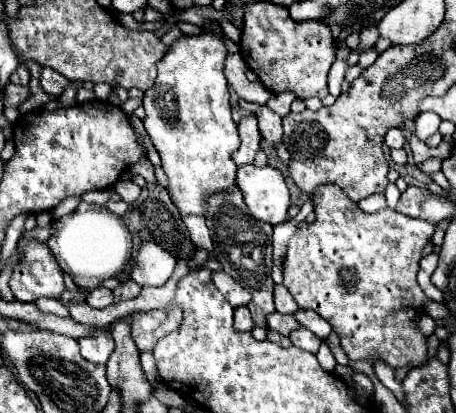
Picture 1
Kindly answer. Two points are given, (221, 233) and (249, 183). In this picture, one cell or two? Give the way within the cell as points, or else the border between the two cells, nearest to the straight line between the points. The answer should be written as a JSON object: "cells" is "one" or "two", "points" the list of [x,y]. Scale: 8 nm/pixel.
{"cells":"two","points":[[235,183],[237,183],[244,195],[244,200],[250,214],[273,227]]}

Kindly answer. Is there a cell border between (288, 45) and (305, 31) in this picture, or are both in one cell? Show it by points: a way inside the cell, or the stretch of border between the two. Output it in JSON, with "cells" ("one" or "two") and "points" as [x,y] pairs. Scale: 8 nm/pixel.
{"cells":"one","points":[[297,40]]}

